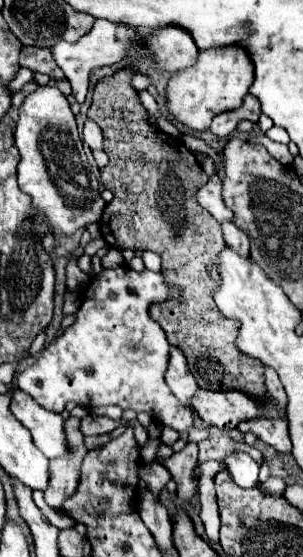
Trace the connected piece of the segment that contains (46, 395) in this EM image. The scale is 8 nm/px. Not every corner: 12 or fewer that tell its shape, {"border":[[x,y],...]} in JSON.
{"border":[[102,270],[78,320],[18,374],[58,414],[120,406],[190,432],[148,314],[162,274]]}

